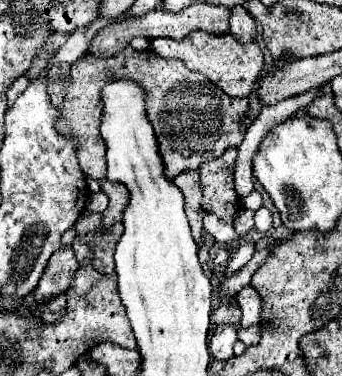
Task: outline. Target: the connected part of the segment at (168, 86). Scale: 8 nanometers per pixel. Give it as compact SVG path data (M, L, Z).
M130 45L108 59L96 59L92 55L84 55L78 59L66 77L66 93L62 105L58 107L56 131L64 137L78 141L78 161L82 171L88 177L94 177L102 193L110 199L104 215L104 225L112 225L122 221L122 213L130 203L130 191L122 183L114 183L106 179L106 145L100 137L100 121L102 121L102 87L108 81L118 79L138 81L144 91L146 101L146 119L150 121L154 135L158 139L158 151L164 163L164 175L174 179L178 173L186 169L198 169L202 163L220 157L228 147L238 147L246 135L246 119L252 119L250 99L232 99L222 89L218 89L210 79L202 73L194 73L186 69L186 65L178 59L162 59L152 49L134 51Z

